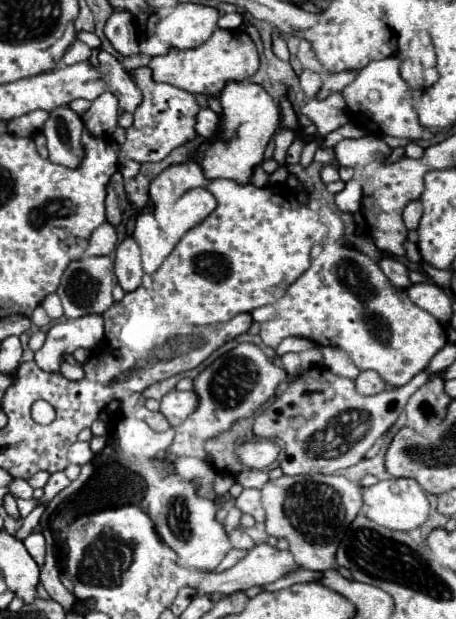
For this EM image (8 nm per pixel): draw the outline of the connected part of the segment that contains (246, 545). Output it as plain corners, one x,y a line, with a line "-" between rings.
240,528
230,534
230,542
232,542
234,548
240,548
240,550
252,550
256,546
254,540
244,530
240,530

